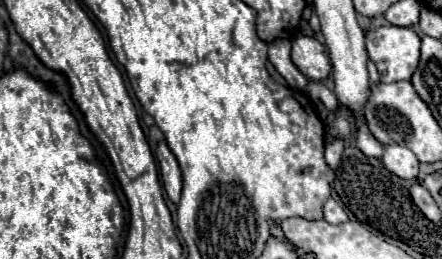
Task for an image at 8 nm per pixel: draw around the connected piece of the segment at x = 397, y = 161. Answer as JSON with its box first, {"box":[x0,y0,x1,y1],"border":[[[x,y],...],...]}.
{"box":[382,144,418,180],"border":[[[390,144],[384,148],[384,156],[382,156],[384,166],[392,172],[398,174],[400,178],[406,180],[414,180],[418,176],[418,158],[414,156],[414,152],[406,146],[400,144]]]}

